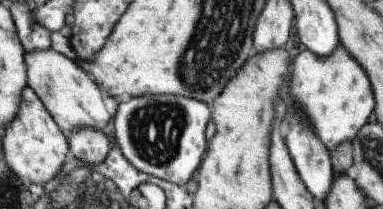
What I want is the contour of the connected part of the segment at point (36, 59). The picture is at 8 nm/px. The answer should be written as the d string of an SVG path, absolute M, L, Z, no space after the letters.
M53 48L24 52L24 58L26 59L28 86L41 99L43 106L57 122L57 126L67 139L77 128L93 128L102 131L109 124L112 116L103 102L101 88L77 62Z

